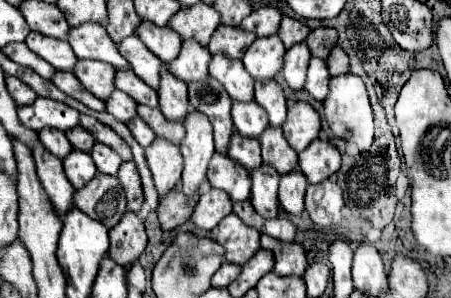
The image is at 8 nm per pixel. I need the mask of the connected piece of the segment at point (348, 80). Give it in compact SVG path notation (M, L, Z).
M344 73L330 79L330 91L324 101L324 117L334 133L336 139L354 143L360 151L368 151L374 143L374 121L372 121L372 107L368 101L368 93L364 81L354 73Z

